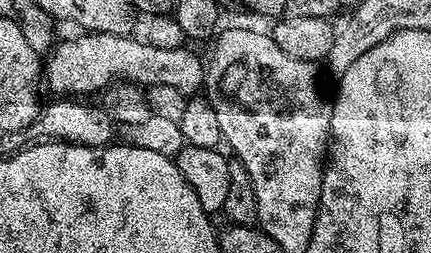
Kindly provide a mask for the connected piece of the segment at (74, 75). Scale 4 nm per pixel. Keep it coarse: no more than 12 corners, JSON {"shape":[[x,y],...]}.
{"shape":[[81,32],[43,62],[53,96],[89,96],[118,80],[205,85],[203,58],[137,36]]}

